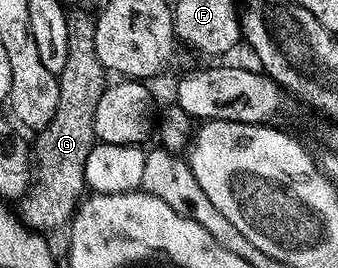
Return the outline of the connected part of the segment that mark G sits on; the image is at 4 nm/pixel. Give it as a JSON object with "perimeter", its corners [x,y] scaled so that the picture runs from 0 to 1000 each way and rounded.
{"perimeter":[[[213,63],[201,90],[201,224],[189,261],[169,280],[175,295],[175,369],[169,373],[169,418],[157,418],[157,448],[112,489],[115,515],[98,530],[98,604],[109,623],[109,675],[83,705],[65,739],[53,743],[50,802],[83,854],[98,862],[142,866],[160,843],[175,843],[213,810],[216,787],[231,772],[251,724],[257,690],[251,664],[251,612],[266,560],[284,545],[287,519],[278,493],[278,437],[287,422],[287,388],[322,317],[322,269],[299,239],[299,224],[281,190],[281,86],[263,63]]]}

